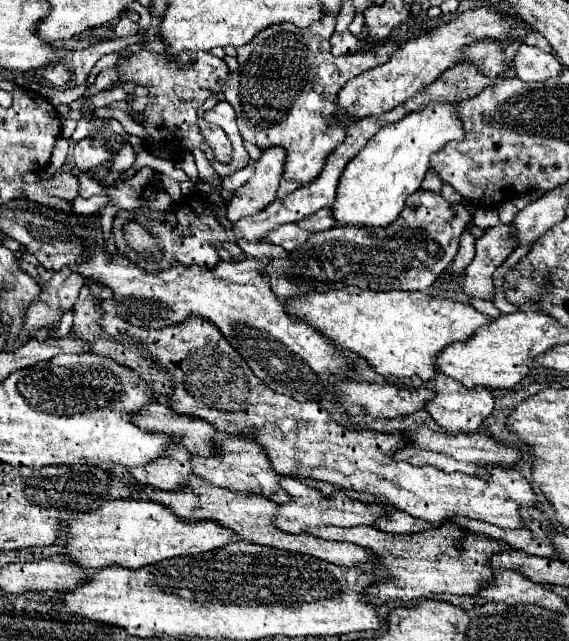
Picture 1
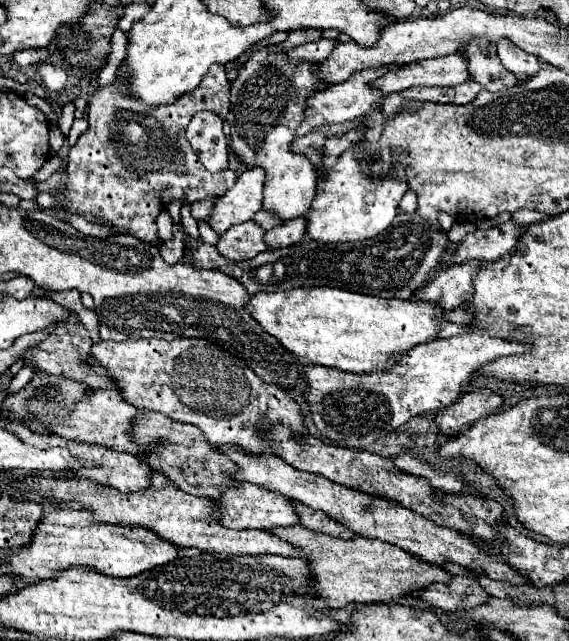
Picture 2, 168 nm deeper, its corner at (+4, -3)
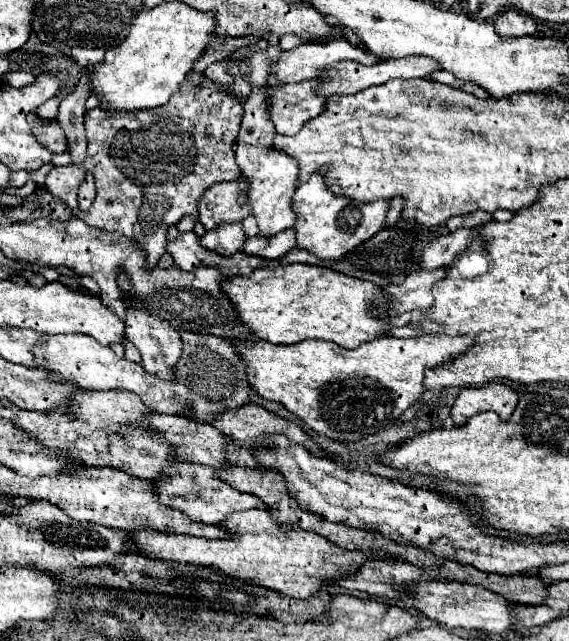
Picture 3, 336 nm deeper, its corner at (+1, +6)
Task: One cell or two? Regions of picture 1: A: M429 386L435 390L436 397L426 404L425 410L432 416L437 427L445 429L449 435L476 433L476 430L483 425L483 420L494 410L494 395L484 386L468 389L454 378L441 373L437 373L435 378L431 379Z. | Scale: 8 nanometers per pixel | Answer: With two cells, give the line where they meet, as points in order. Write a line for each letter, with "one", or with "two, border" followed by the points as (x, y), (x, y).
A: one

